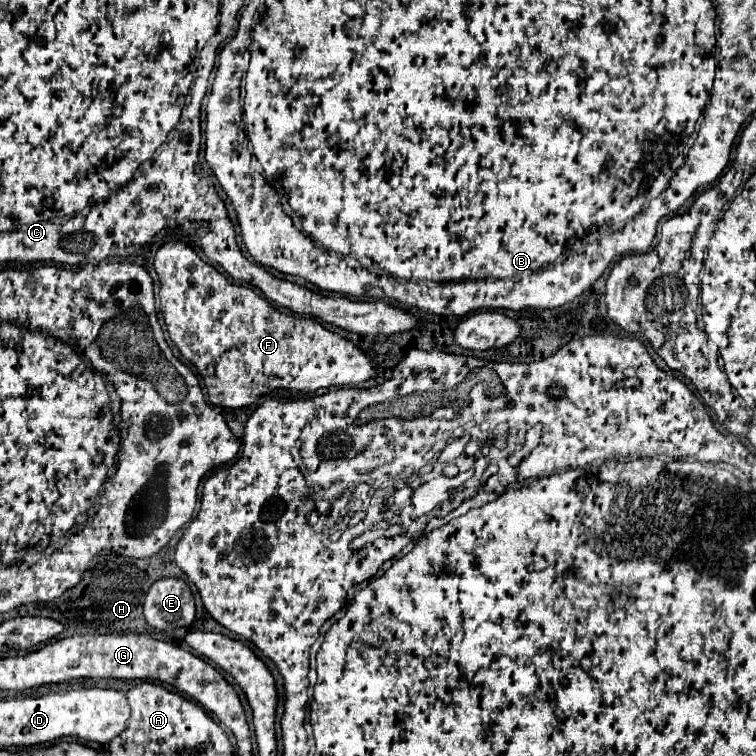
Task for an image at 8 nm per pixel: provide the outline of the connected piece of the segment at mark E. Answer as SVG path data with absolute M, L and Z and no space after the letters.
M182 578L156 580L144 600L146 622L156 630L190 626L194 620L194 596Z

